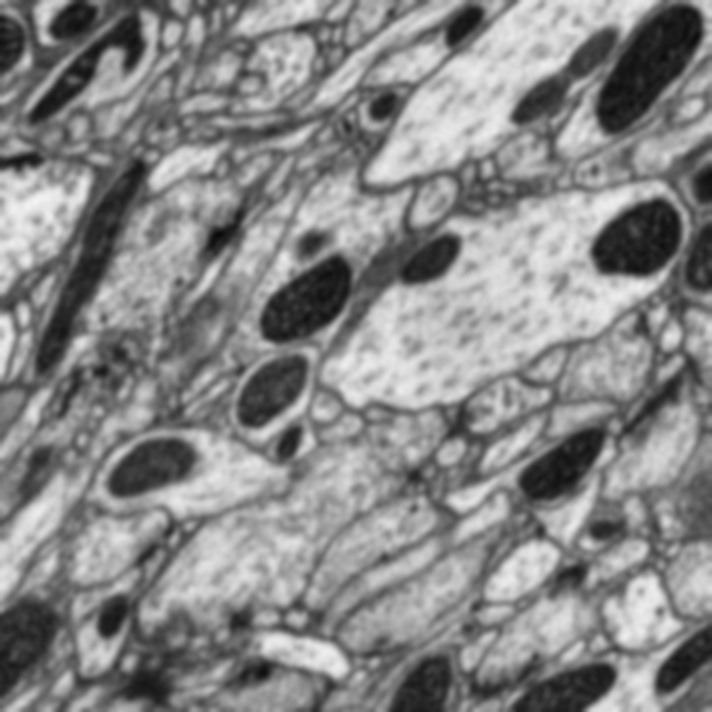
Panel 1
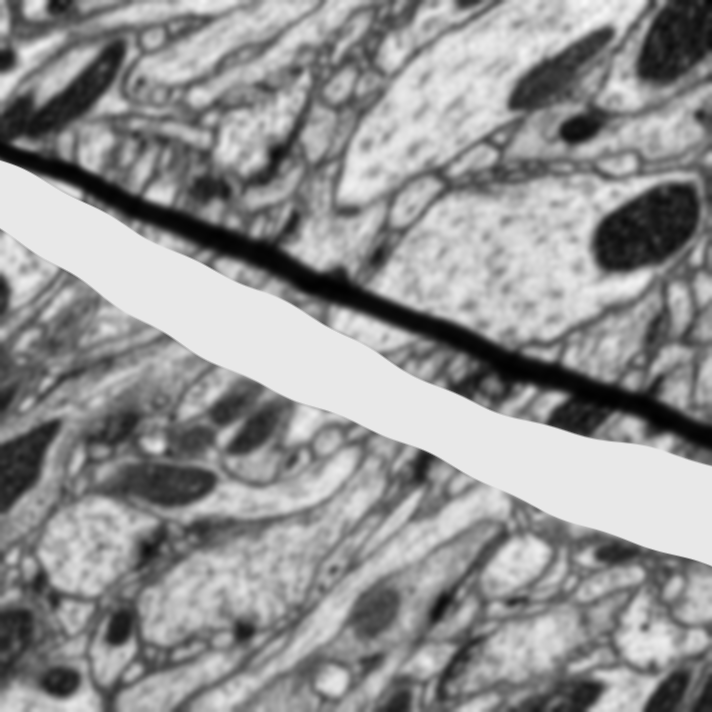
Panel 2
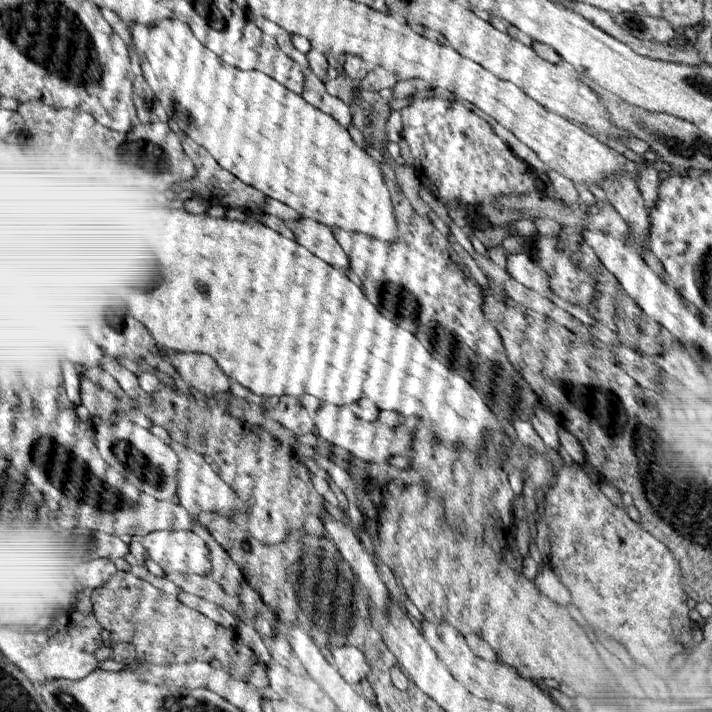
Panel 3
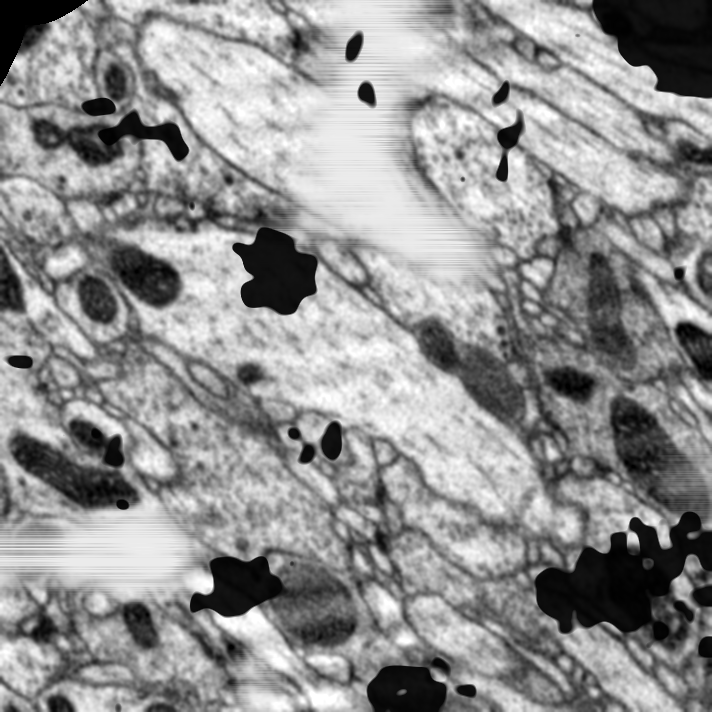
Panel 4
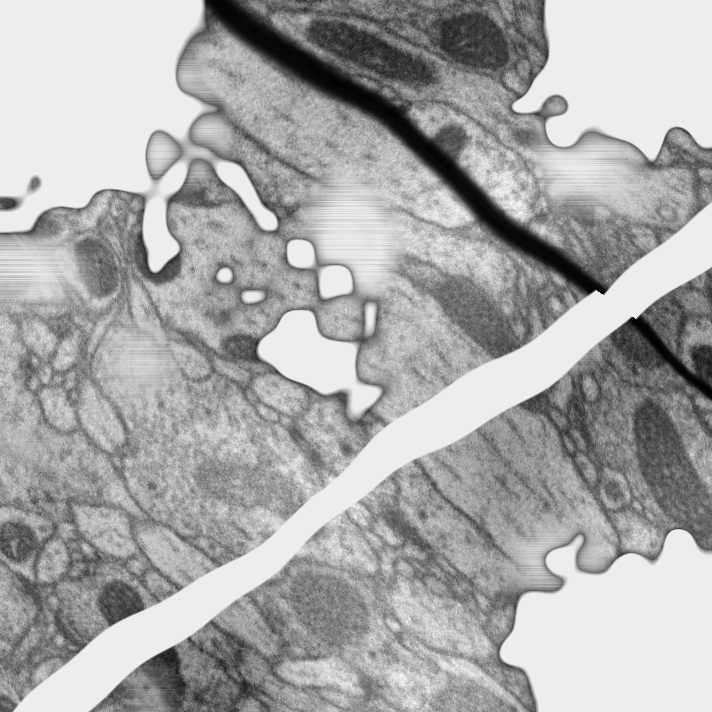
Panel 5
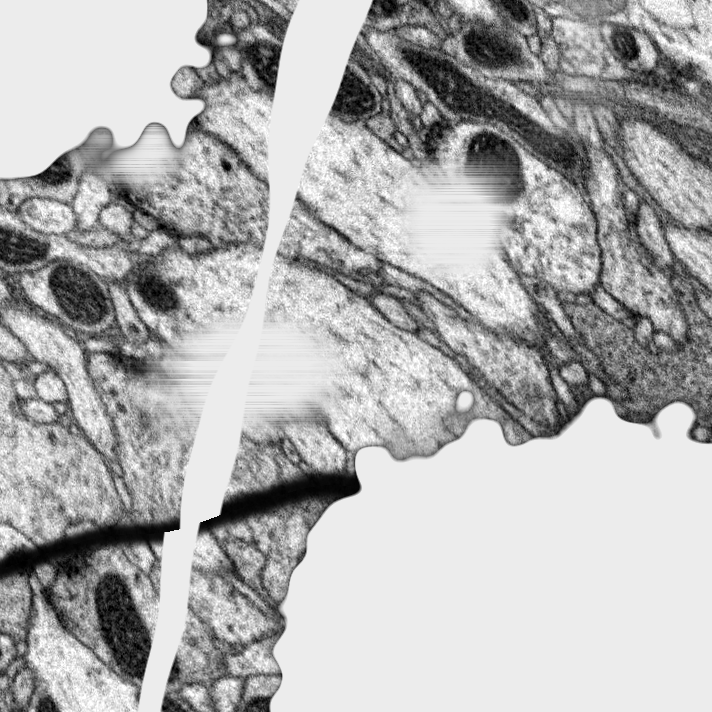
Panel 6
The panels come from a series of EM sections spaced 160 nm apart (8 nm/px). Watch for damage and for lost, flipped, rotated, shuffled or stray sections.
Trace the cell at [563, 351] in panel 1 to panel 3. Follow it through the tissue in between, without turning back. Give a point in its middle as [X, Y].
[200, 373]

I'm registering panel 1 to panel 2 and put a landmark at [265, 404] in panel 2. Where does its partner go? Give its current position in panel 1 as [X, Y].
[276, 372]

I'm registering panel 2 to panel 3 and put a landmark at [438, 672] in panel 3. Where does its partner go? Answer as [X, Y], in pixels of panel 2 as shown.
[261, 670]

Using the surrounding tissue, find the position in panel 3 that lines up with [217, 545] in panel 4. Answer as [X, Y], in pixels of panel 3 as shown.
[232, 534]

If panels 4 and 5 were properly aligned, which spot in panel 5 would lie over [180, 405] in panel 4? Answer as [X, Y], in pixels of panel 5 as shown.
[161, 388]

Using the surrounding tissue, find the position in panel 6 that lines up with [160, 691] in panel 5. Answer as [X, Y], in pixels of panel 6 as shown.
[128, 648]

